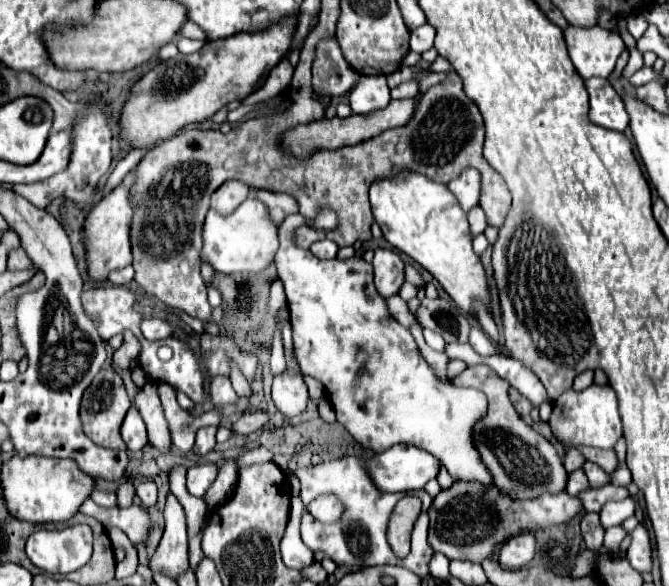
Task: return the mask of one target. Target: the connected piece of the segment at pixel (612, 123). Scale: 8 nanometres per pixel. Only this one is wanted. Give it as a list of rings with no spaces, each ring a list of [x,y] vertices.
[[[591,78],[591,80],[585,80],[585,86],[591,102],[589,118],[603,128],[623,132],[629,126],[629,114],[625,110],[621,96],[613,90],[609,80]]]

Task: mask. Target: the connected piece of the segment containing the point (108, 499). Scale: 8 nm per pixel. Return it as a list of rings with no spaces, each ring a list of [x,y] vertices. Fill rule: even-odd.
[[[95,488],[91,494],[91,499],[103,507],[117,506],[117,496],[114,492],[106,492]]]

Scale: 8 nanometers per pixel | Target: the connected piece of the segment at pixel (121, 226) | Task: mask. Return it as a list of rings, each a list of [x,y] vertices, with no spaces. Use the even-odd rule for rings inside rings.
[[[129,172],[121,184],[107,194],[87,216],[83,222],[85,232],[85,246],[87,246],[87,262],[89,262],[89,276],[93,280],[105,280],[111,270],[123,268],[131,264],[131,186],[135,184],[135,172]]]

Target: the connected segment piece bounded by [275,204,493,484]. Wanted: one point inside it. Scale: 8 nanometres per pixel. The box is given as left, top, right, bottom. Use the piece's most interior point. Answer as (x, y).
(339, 321)

